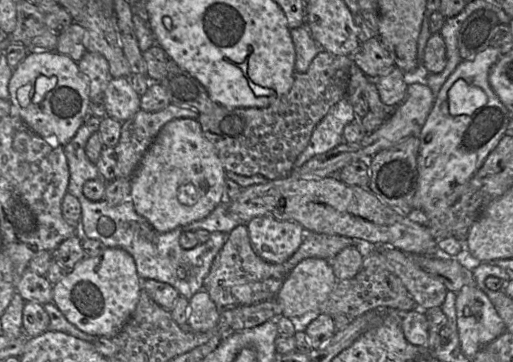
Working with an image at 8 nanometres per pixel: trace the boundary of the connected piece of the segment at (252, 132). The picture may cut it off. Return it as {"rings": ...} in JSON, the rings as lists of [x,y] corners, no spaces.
{"rings":[[[322,50],[305,73],[294,72],[291,89],[286,95],[278,98],[272,106],[264,109],[216,106],[211,113],[199,114],[197,120],[203,134],[214,145],[225,171],[248,177],[261,175],[268,181],[288,176],[294,168],[295,160],[306,148],[316,125],[332,106],[346,97],[352,64],[354,63],[351,56],[334,55]]]}

